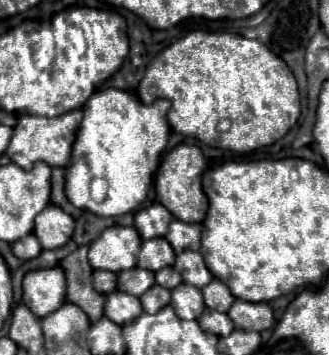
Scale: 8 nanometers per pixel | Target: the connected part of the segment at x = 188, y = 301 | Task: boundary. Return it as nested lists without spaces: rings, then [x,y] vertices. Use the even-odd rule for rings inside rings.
[[[182,282],[172,290],[172,308],[176,308],[176,314],[184,320],[198,320],[206,306],[202,292],[196,286]]]

